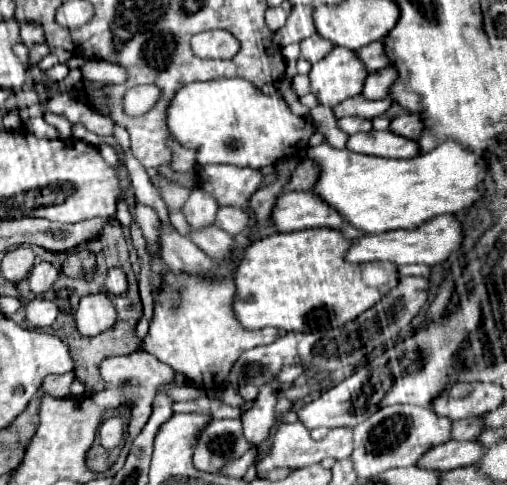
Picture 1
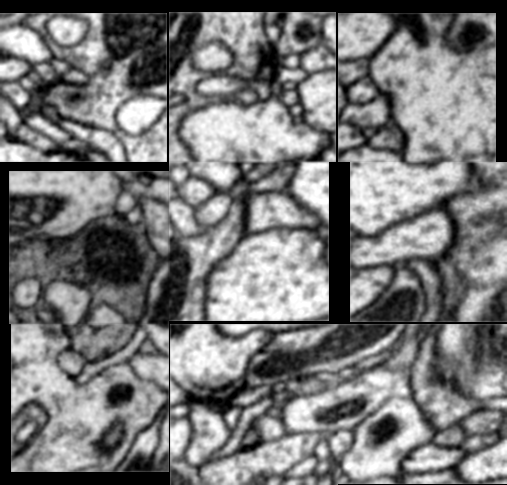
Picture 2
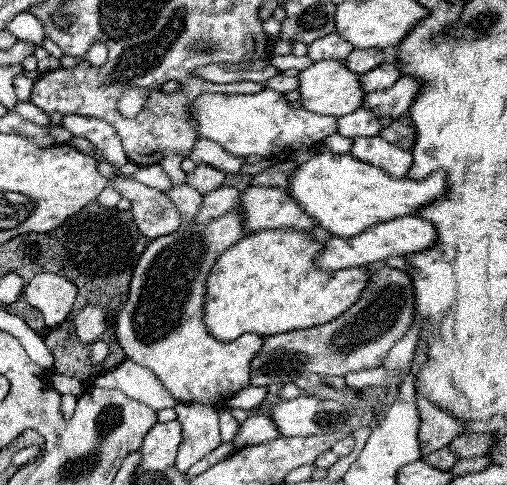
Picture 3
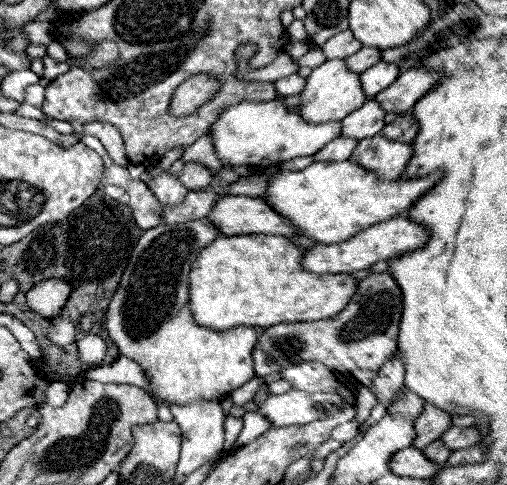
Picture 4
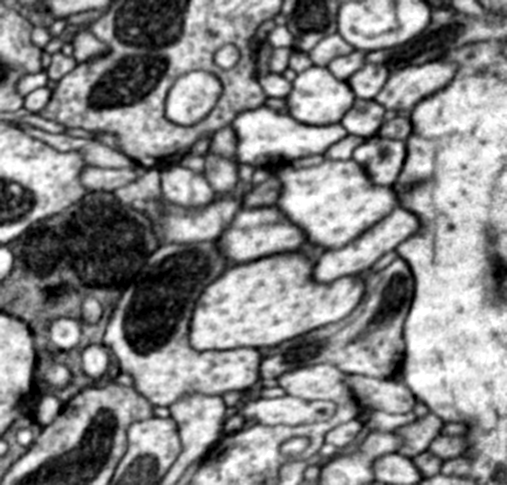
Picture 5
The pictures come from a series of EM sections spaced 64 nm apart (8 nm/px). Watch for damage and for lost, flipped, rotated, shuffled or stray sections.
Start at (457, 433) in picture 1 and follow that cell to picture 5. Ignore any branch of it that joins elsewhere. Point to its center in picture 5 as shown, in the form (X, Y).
(427, 465)

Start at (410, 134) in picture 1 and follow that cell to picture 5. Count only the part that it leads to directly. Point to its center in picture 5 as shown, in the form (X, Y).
(398, 128)

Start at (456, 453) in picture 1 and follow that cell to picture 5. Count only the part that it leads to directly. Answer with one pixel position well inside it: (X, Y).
(396, 469)

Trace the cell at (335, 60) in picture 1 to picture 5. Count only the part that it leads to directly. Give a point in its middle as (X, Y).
(317, 99)

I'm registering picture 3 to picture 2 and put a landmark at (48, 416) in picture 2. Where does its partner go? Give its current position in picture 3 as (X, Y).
(46, 438)

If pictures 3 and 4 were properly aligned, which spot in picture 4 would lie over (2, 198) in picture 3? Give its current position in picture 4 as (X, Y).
(20, 190)

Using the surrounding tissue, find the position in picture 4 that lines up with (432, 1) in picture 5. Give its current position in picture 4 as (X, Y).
(435, 2)

